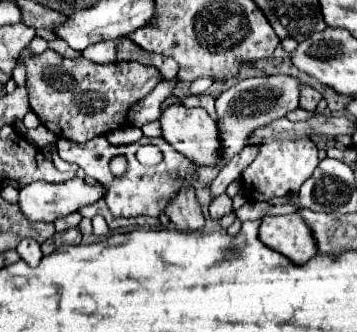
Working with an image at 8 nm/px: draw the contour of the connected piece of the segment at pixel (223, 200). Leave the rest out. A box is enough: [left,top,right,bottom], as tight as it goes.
[209,194,233,218]

